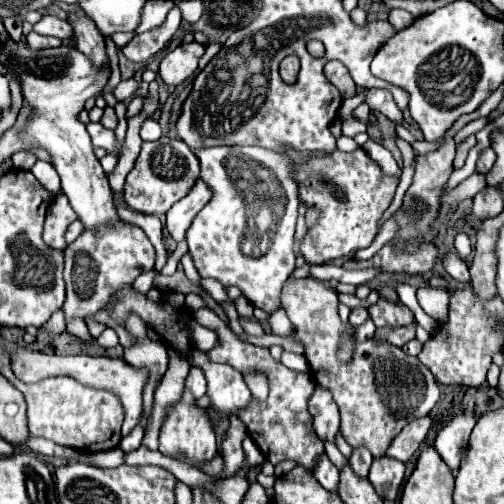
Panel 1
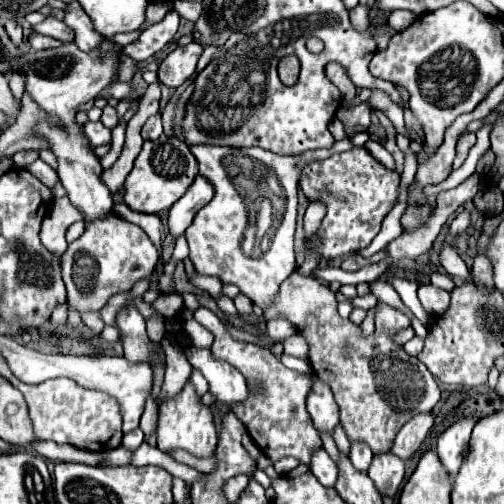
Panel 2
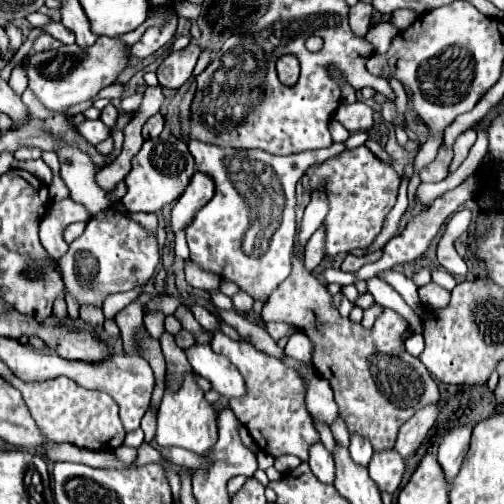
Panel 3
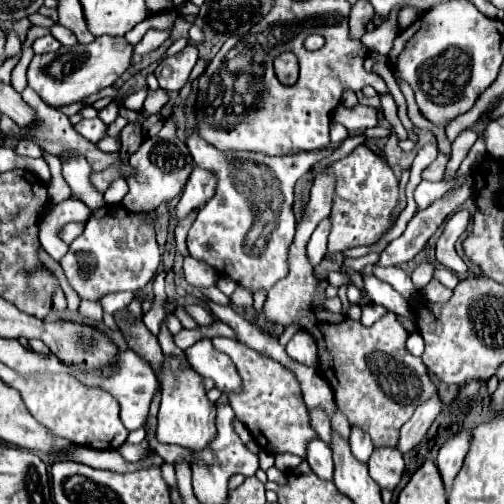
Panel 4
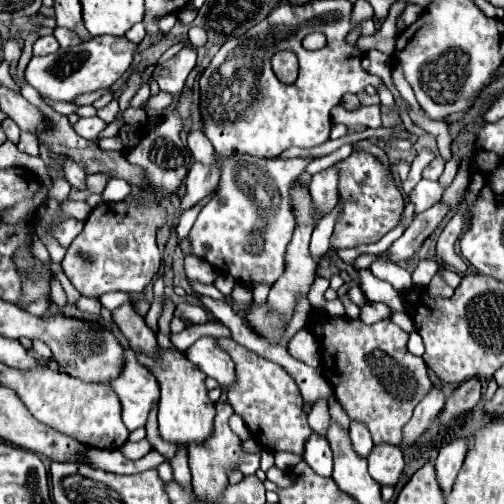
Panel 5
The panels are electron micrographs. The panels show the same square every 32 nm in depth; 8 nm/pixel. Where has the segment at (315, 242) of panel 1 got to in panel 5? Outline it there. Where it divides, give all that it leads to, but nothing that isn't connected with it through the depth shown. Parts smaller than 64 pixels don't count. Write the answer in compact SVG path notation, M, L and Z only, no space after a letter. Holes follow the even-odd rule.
M362 150L352 152L346 160L342 160L338 164L338 170L340 170L338 192L342 200L342 214L338 216L334 226L330 250L378 242L386 232L398 226L404 210L404 198L396 186L396 180L392 178L388 168L384 168L374 156Z

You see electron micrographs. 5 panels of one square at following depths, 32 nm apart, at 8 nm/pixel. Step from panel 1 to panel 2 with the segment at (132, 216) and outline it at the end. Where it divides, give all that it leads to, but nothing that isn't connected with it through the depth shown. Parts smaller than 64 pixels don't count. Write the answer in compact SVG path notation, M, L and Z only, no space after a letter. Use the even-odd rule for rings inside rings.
M124 203L116 204L115 212L120 217L128 220L128 222L132 222L133 224L140 226L146 232L146 234L148 234L149 238L152 240L152 242L154 242L154 245L160 254L160 260L156 266L156 269L158 271L162 269L164 263L161 257L161 220L158 215L132 211Z

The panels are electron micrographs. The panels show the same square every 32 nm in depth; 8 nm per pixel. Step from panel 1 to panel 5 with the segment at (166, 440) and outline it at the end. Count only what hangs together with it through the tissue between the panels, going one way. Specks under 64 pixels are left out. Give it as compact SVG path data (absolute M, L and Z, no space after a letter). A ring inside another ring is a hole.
M158 346L158 356L146 356L144 352L136 352L136 358L140 364L144 364L156 378L162 396L158 404L158 426L160 436L168 442L202 442L212 434L212 422L214 422L214 404L208 398L206 390L206 374L198 370L196 364L192 364L184 352L180 350L164 350Z

